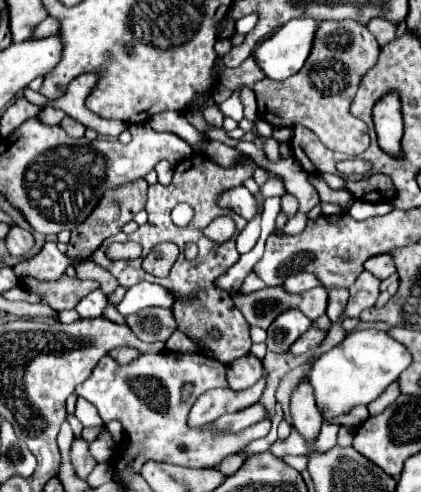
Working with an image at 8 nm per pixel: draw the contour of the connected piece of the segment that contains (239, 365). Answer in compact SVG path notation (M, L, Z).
M254 354L240 356L234 360L234 364L226 366L226 374L228 386L232 390L244 390L262 378L262 360L258 360Z

